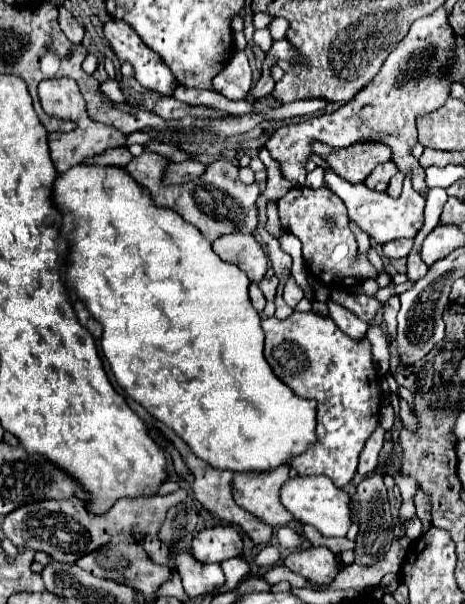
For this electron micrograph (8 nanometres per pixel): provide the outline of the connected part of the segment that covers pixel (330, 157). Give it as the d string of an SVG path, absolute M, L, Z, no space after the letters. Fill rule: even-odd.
M320 141L310 143L312 151L324 155L324 161L346 181L362 183L376 165L386 163L392 157L392 151L386 143L380 141L358 141L354 145L334 149Z

